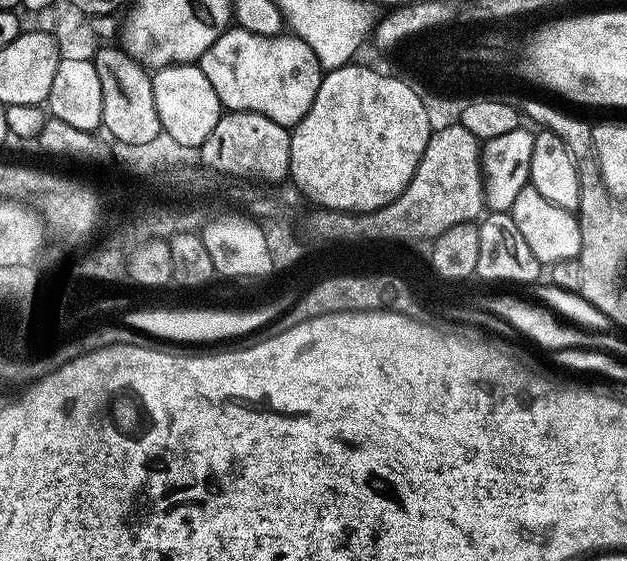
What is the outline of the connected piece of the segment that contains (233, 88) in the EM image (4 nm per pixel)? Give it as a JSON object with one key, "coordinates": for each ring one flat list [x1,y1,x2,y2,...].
{"coordinates":[[229,30,200,56,198,66,225,109,257,112,285,126,295,126,312,109,322,79,319,58,300,39,282,39]]}

